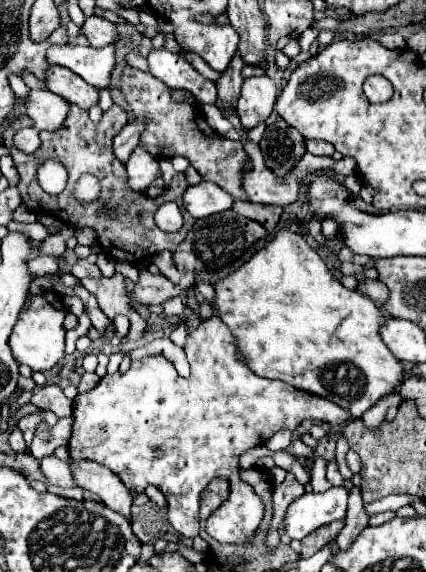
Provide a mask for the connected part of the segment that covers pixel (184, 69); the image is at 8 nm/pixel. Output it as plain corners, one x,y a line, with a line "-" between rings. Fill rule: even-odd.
153,49
147,55
147,61
149,61
149,73
159,81
163,81
167,87
191,91
197,97
197,101
215,105
217,101
215,83
197,73
191,67
191,63
187,63
181,55
169,49

